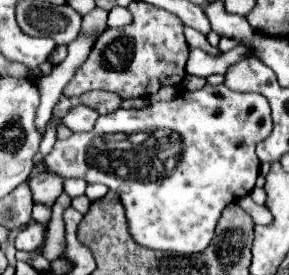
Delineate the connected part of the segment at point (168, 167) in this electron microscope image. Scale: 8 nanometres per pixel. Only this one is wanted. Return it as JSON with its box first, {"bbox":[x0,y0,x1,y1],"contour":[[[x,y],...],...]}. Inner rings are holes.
{"bbox":[45,84,271,254],"contour":[[[205,84],[195,92],[179,92],[171,102],[155,102],[143,110],[119,108],[107,116],[99,116],[91,132],[71,134],[71,138],[55,142],[51,154],[45,158],[45,164],[61,178],[95,176],[81,180],[87,184],[101,182],[115,190],[127,210],[131,236],[141,246],[177,254],[195,254],[203,252],[203,248],[211,244],[223,208],[253,190],[259,176],[259,158],[255,154],[255,146],[269,134],[271,108],[265,96],[235,92],[225,88],[225,84]]]}

